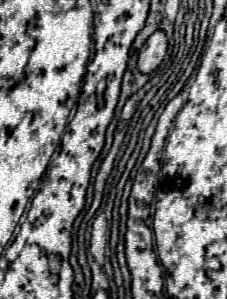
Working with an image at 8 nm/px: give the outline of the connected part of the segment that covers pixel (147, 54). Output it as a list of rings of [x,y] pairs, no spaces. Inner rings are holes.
[[[157,30],[155,34],[149,36],[149,40],[139,50],[137,68],[143,74],[149,74],[151,70],[155,70],[163,62],[165,54],[167,54],[167,36],[165,36],[163,30]]]

